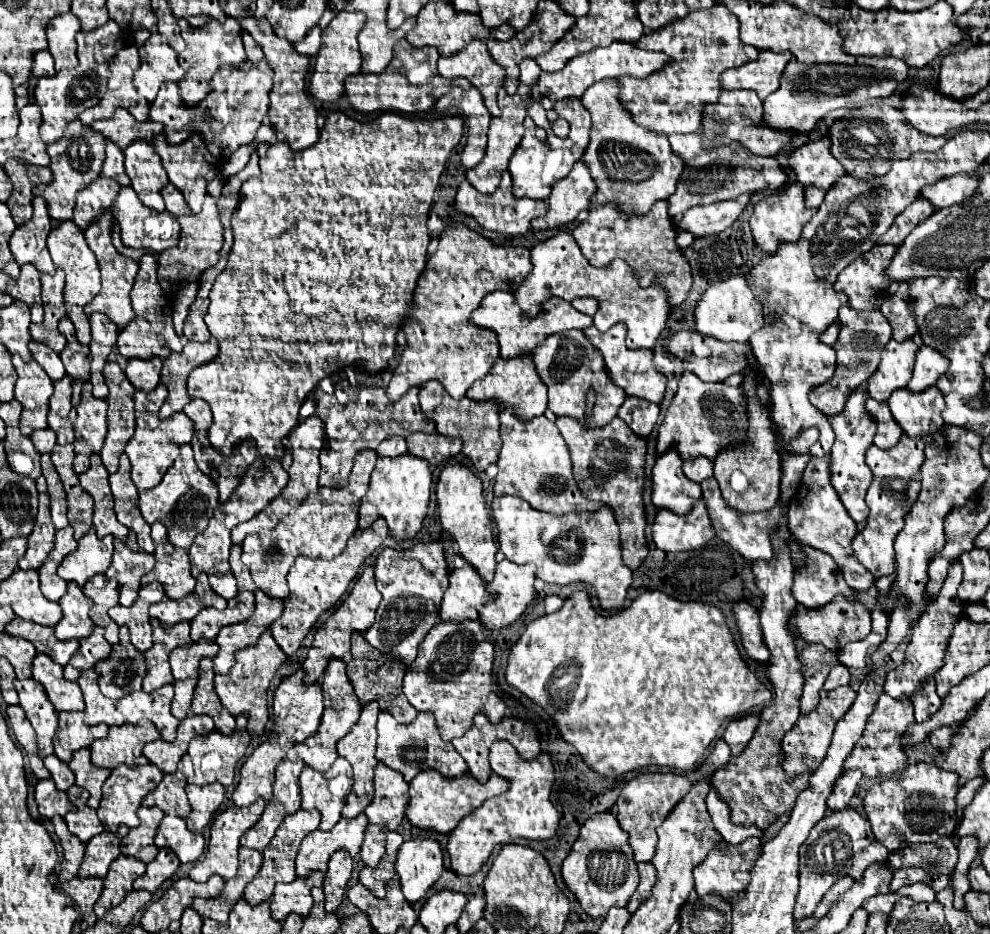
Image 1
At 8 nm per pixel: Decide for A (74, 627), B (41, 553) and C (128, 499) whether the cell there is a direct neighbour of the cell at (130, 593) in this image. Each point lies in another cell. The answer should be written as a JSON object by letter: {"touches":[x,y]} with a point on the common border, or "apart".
{"A":"apart","B":"apart","C":{"touches":[144,550]}}

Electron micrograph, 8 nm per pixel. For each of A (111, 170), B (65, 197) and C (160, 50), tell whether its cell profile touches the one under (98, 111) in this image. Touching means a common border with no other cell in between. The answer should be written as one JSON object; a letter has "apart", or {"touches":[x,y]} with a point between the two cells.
{"A":"apart","B":{"touches":[83,123]},"C":{"touches":[132,78]}}

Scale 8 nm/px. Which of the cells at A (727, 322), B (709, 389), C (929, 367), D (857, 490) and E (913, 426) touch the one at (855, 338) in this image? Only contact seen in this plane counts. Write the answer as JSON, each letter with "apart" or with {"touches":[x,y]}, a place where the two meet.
{"A":"apart","B":"apart","C":"apart","D":{"touches":[846,401]},"E":"apart"}

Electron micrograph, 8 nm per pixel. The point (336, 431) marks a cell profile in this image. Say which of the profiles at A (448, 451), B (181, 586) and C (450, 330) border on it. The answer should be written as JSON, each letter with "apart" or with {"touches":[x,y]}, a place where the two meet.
{"A":{"touches":[416,432]},"B":"apart","C":{"touches":[402,396]}}

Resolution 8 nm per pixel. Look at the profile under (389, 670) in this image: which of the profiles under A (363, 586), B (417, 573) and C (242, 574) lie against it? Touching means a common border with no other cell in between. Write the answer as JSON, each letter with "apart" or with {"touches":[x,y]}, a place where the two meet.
{"A":{"touches":[350,642]},"B":{"touches":[382,654]},"C":"apart"}

